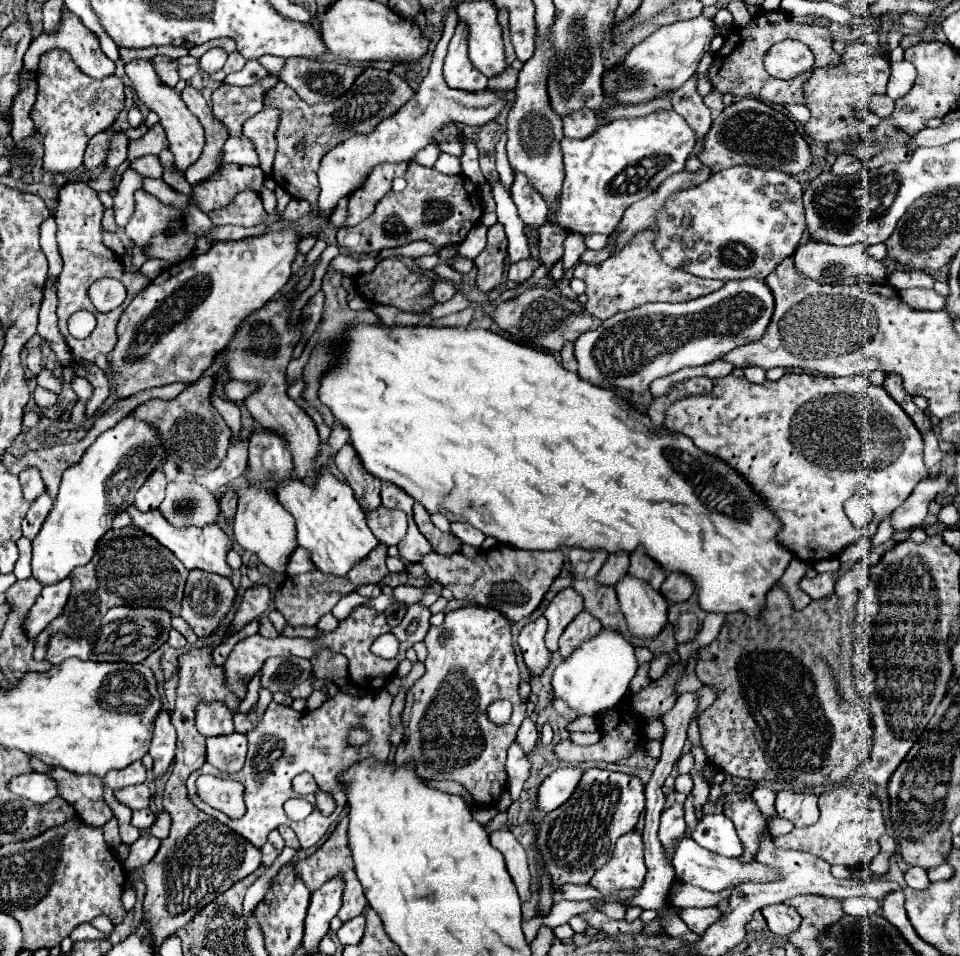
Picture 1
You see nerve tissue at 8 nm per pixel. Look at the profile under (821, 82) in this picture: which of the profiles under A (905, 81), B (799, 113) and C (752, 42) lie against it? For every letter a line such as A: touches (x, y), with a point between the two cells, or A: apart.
A: touches (889, 78)
B: touches (809, 112)
C: touches (812, 73)

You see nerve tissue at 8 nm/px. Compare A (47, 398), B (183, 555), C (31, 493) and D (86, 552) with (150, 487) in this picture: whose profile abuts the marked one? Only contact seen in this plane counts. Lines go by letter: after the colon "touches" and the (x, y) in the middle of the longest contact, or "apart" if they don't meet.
A: apart
B: touches (143, 510)
C: apart
D: touches (143, 483)

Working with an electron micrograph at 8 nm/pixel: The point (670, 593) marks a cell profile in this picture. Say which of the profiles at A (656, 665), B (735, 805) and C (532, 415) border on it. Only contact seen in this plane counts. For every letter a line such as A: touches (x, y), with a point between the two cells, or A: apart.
A: apart
B: apart
C: touches (687, 577)

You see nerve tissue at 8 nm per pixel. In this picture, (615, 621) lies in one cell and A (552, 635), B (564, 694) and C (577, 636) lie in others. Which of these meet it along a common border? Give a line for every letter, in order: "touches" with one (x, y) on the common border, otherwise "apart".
A: touches (580, 597)
B: touches (612, 629)
C: touches (594, 617)

